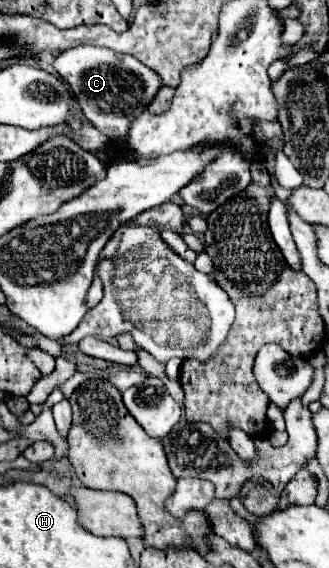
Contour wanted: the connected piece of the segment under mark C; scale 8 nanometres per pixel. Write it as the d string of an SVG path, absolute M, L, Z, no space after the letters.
M77 46L61 52L53 68L69 84L83 116L99 128L107 138L121 142L129 124L141 114L161 88L161 78L129 54L117 54L101 46Z

